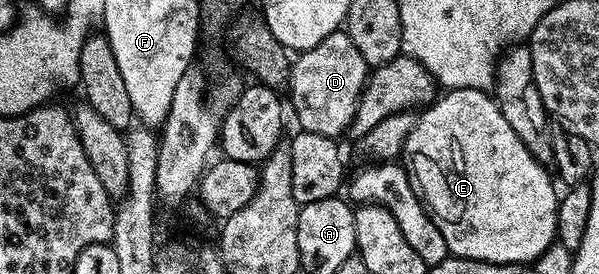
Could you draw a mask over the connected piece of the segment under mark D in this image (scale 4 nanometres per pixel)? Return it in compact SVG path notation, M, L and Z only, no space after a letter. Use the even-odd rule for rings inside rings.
M344 29L328 33L320 45L301 52L290 68L288 103L294 106L298 127L303 131L338 137L350 126L358 108L358 98L366 86L368 64L358 46Z

